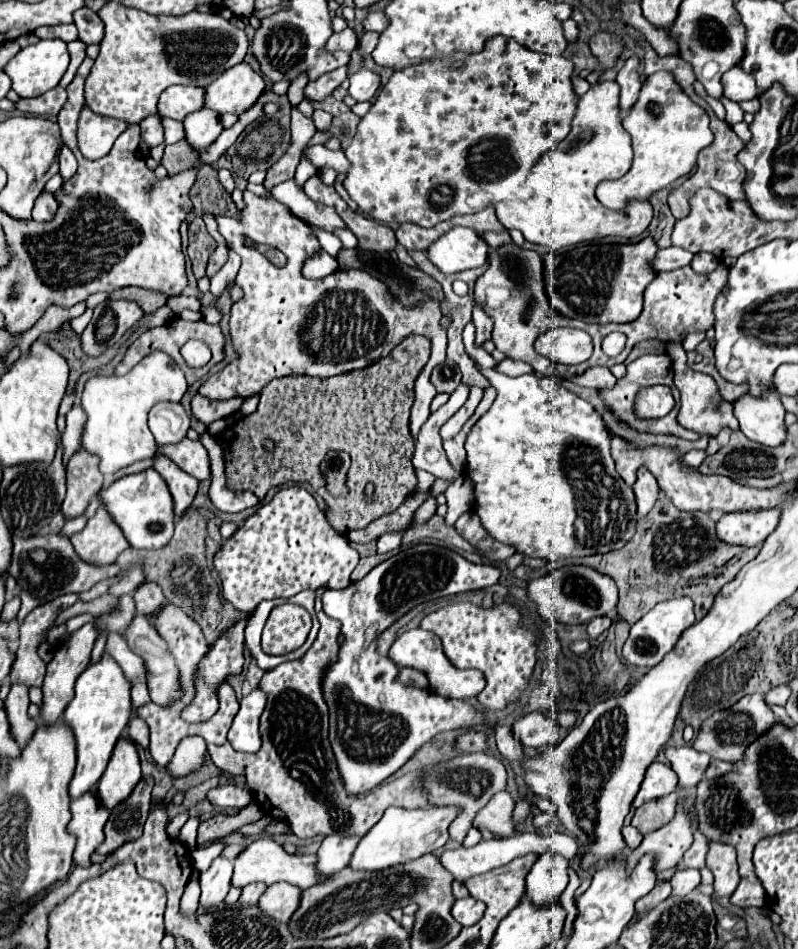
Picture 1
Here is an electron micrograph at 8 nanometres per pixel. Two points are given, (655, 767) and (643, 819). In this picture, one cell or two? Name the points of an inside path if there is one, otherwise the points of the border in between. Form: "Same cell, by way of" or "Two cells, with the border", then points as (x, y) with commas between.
Two cells, with the border (637, 807), (643, 806), (646, 802), (651, 802), (652, 800), (663, 798), (664, 796), (667, 796), (668, 794), (677, 791)

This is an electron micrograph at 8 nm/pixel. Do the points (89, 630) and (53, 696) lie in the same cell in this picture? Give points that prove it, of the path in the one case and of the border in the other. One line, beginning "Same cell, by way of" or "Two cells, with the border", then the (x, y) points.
Same cell, by way of (76, 664)

